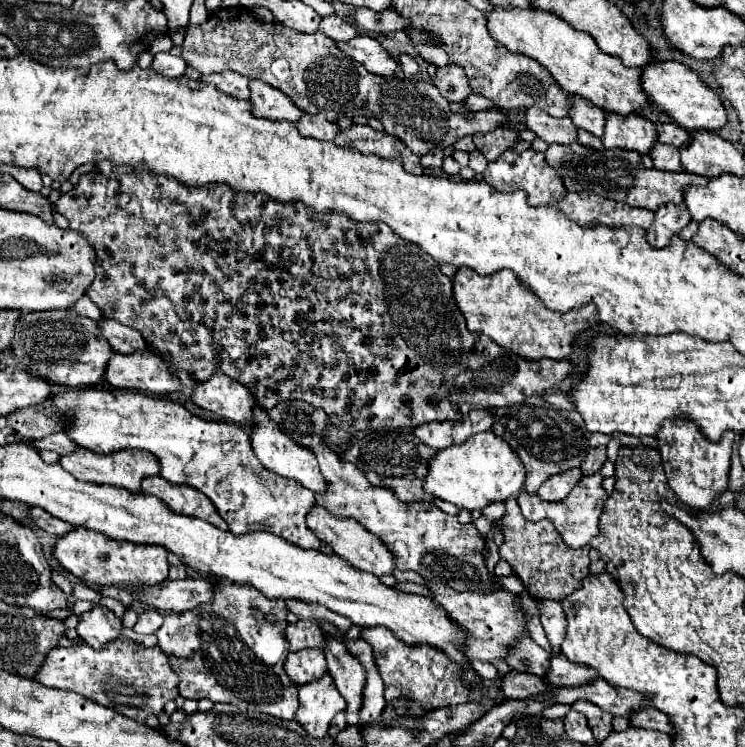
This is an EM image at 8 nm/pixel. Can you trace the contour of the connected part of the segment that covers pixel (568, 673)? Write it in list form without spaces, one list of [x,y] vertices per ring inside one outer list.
[[[551,657],[551,669],[547,671],[545,677],[555,687],[567,687],[567,685],[585,685],[587,681],[595,681],[595,677],[599,675],[595,673],[595,669],[575,665],[565,657]]]

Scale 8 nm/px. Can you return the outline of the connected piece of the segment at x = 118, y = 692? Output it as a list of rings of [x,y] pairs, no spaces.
[[[117,639],[103,651],[95,651],[89,645],[51,649],[35,679],[47,687],[81,693],[83,697],[103,707],[115,709],[117,713],[139,723],[147,721],[151,713],[161,715],[165,703],[177,697],[179,685],[179,677],[175,677],[175,671],[171,669],[171,657],[167,657],[167,653],[163,653],[159,647],[145,647],[129,639]]]

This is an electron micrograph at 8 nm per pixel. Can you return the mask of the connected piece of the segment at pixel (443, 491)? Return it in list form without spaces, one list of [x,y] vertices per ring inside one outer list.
[[[493,431],[477,433],[467,439],[463,445],[451,445],[449,449],[437,451],[437,455],[429,463],[429,473],[425,479],[425,491],[435,495],[437,499],[451,501],[461,509],[473,511],[483,509],[495,501],[507,501],[525,489],[523,463],[515,455],[515,451],[499,439]]]

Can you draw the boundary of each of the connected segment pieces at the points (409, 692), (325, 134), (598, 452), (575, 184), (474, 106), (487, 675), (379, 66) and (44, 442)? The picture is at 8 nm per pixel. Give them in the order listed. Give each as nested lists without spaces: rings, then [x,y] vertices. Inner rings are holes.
[[[387,627],[363,629],[361,639],[365,639],[373,649],[375,665],[385,683],[387,703],[395,699],[409,699],[409,701],[417,701],[419,705],[453,707],[453,705],[469,701],[469,691],[459,681],[459,667],[451,663],[447,655],[443,655],[439,649],[430,645],[405,647],[405,643],[393,637],[393,633]],[[455,679],[457,679],[457,687],[455,687]]]
[[[303,113],[303,117],[299,119],[297,129],[301,135],[309,135],[319,141],[333,141],[333,137],[341,131],[337,123],[325,121],[323,115],[307,115],[307,113]]]
[[[595,447],[595,449],[591,449],[591,451],[587,453],[587,457],[585,457],[585,461],[581,463],[583,475],[593,475],[593,473],[597,473],[597,471],[603,467],[605,461],[607,461],[605,447]]]
[[[577,141],[571,145],[549,145],[545,151],[545,161],[557,171],[559,179],[563,181],[567,193],[581,193],[593,191],[605,195],[613,201],[623,201],[631,207],[643,207],[657,211],[663,203],[683,203],[683,189],[687,185],[705,185],[703,177],[687,171],[667,173],[659,169],[647,169],[641,163],[641,155],[635,151],[625,149],[593,149],[579,145]]]
[[[471,93],[469,99],[463,101],[463,105],[451,105],[451,107],[455,109],[455,113],[461,113],[463,109],[467,109],[467,111],[483,111],[483,109],[489,109],[489,107],[495,107],[495,105],[493,105],[493,101]]]
[[[473,660],[471,661],[471,665],[485,680],[493,681],[499,678],[497,670],[489,662]]]
[[[359,35],[347,43],[343,41],[337,45],[343,53],[347,53],[355,61],[359,61],[367,71],[371,71],[375,75],[391,77],[397,69],[397,63],[393,61],[393,57],[389,57],[389,53],[381,47],[381,43],[367,35]]]
[[[53,433],[53,435],[45,437],[45,439],[35,441],[35,447],[37,447],[37,449],[55,451],[55,453],[59,453],[59,455],[63,457],[63,453],[73,453],[79,445],[75,445],[75,441],[71,441],[71,439],[67,437],[67,433]]]

